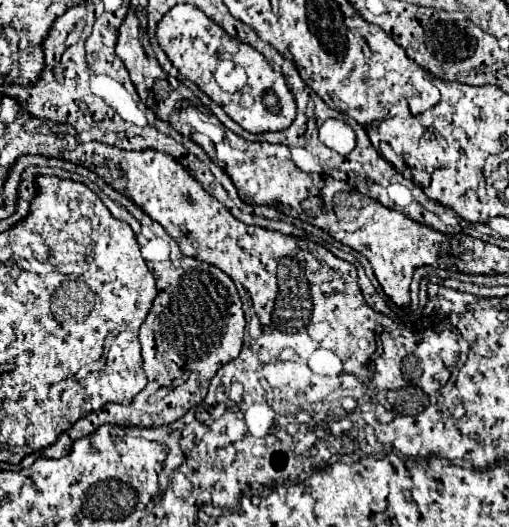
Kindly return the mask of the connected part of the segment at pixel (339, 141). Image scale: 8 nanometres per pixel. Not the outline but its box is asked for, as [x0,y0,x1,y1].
[319,118,356,154]

